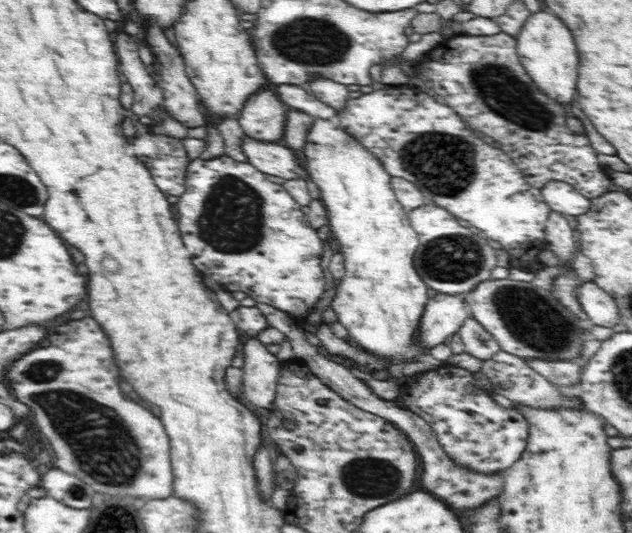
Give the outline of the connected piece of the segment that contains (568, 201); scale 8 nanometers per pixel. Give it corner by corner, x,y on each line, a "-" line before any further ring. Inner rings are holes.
560,179
548,181
541,188
541,192
544,201
554,212
578,217
588,213
588,209
590,209
590,200
577,189
574,189
573,185
564,183

